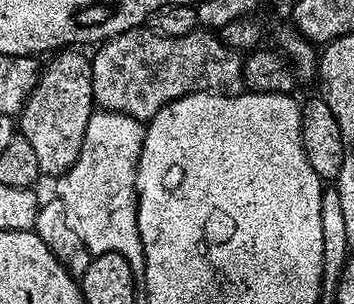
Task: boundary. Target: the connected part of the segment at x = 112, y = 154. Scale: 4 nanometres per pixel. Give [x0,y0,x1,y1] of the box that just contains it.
[56,109,145,280]

